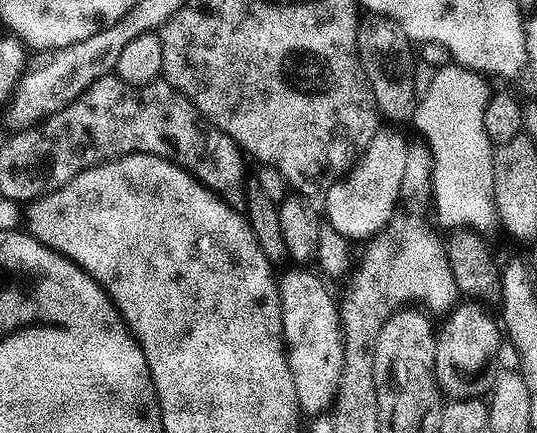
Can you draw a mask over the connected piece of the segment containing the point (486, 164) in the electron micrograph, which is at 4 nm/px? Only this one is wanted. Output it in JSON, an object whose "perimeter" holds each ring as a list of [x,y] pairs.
{"perimeter":[[[452,62],[446,68],[436,69],[430,76],[433,77],[430,78],[429,85],[426,88],[424,85],[423,91],[420,93],[417,112],[413,115],[411,124],[412,127],[417,127],[418,134],[425,139],[423,144],[429,153],[431,161],[431,197],[433,196],[433,204],[437,207],[437,220],[445,227],[445,230],[451,230],[456,226],[464,226],[473,229],[475,232],[488,233],[488,228],[492,226],[493,222],[495,224],[497,220],[497,207],[493,204],[493,150],[495,146],[487,138],[487,126],[483,126],[483,110],[487,108],[487,102],[491,95],[490,81],[482,73],[473,72],[469,68],[462,68],[461,65]]]}

